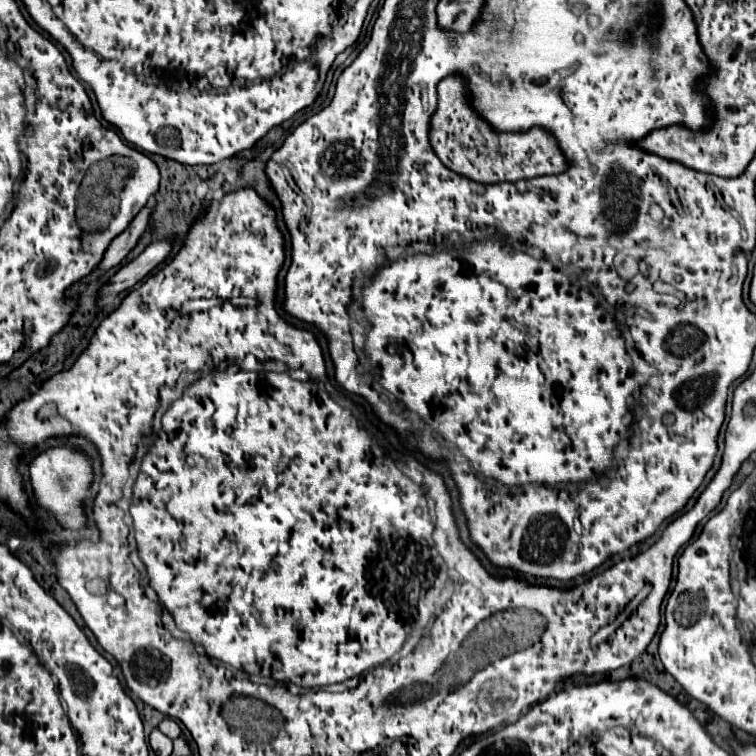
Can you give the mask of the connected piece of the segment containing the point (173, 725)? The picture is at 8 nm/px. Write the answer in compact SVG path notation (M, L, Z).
M164 719L160 725L158 725L158 729L166 735L166 737L170 737L170 739L176 739L176 737L180 737L180 727L178 727L178 723L174 721L174 719Z

